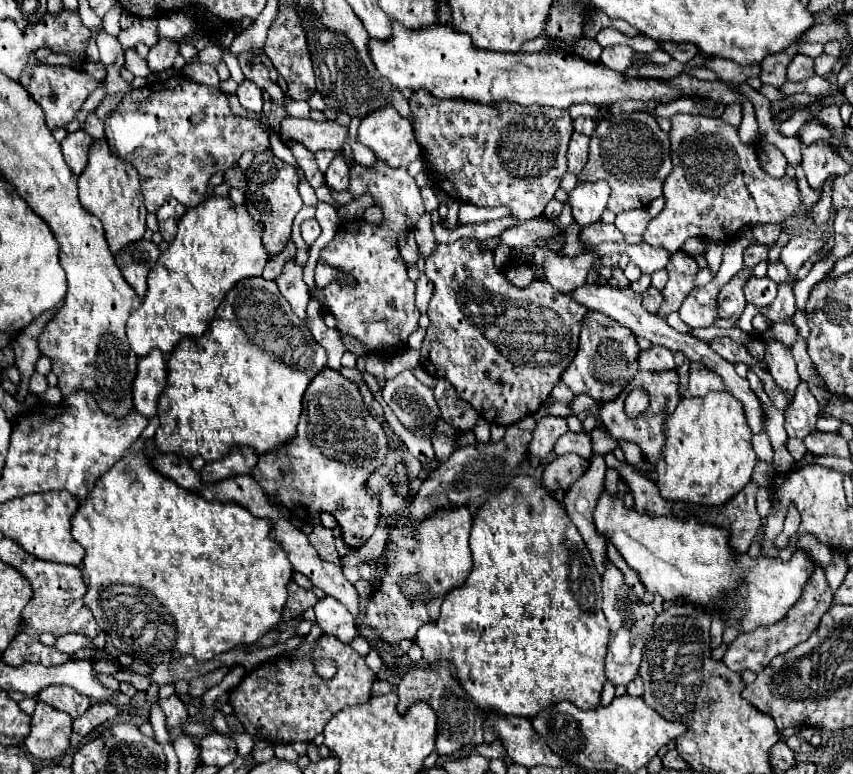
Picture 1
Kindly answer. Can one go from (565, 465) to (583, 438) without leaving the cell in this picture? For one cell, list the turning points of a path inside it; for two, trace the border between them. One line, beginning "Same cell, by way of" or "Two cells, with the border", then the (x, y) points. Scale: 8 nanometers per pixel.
Two cells, with the border (554, 457), (560, 457), (564, 454), (572, 453), (581, 456), (583, 459), (589, 460)

